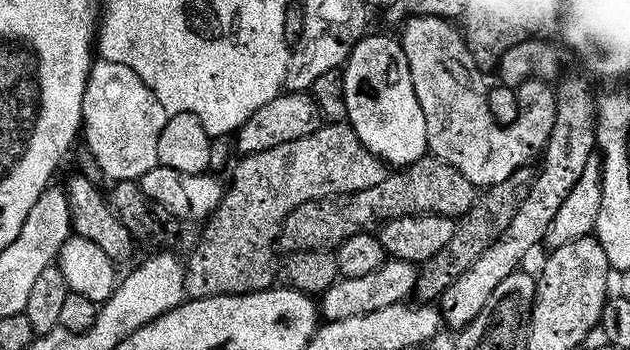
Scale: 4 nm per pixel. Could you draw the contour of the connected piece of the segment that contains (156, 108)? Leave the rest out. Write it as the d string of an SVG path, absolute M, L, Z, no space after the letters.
M95 61L84 92L81 133L94 162L111 178L111 183L138 182L157 166L158 144L168 115L153 92L122 64Z

